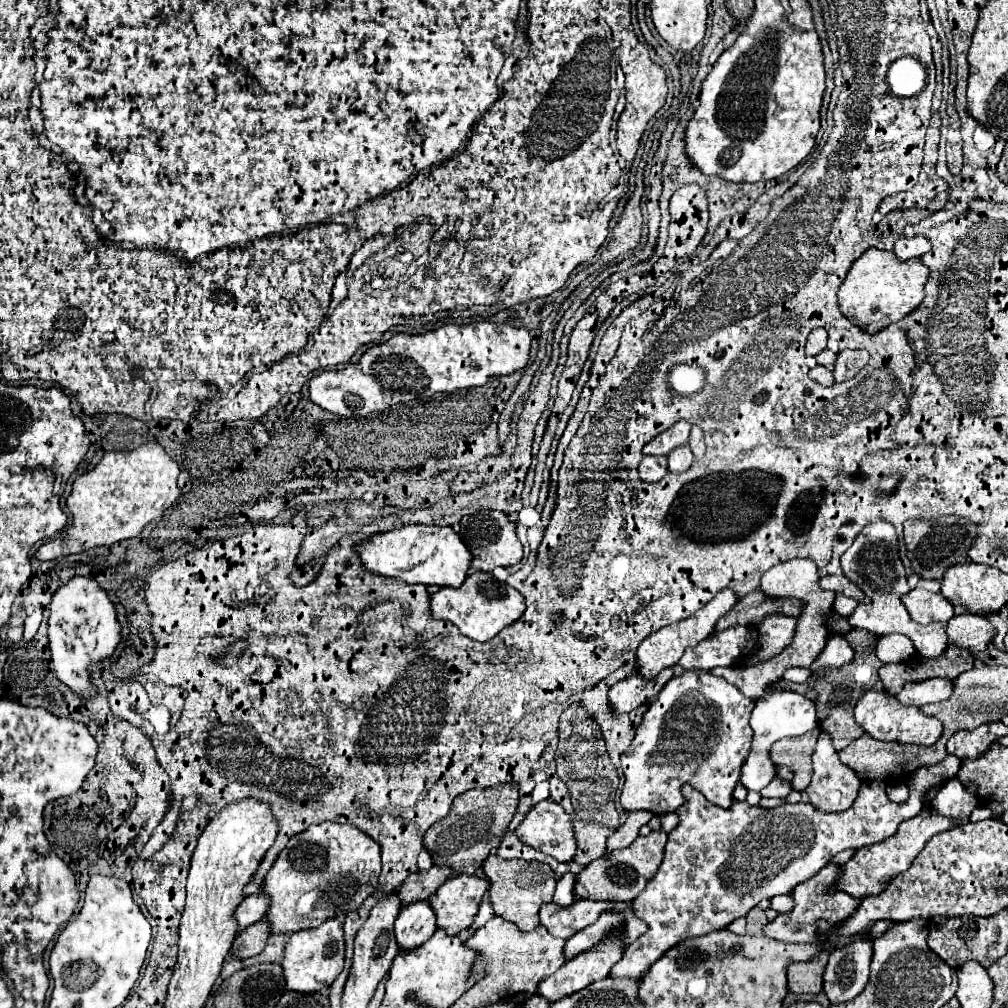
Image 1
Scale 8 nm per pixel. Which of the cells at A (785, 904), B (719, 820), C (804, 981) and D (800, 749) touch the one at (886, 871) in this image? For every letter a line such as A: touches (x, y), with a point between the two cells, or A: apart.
A: apart
B: touches (889, 835)
C: apart
D: apart

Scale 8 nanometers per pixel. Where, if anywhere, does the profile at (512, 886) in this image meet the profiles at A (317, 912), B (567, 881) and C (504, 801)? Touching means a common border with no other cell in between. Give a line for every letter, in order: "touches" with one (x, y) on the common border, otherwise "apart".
A: apart
B: touches (553, 891)
C: touches (485, 859)

